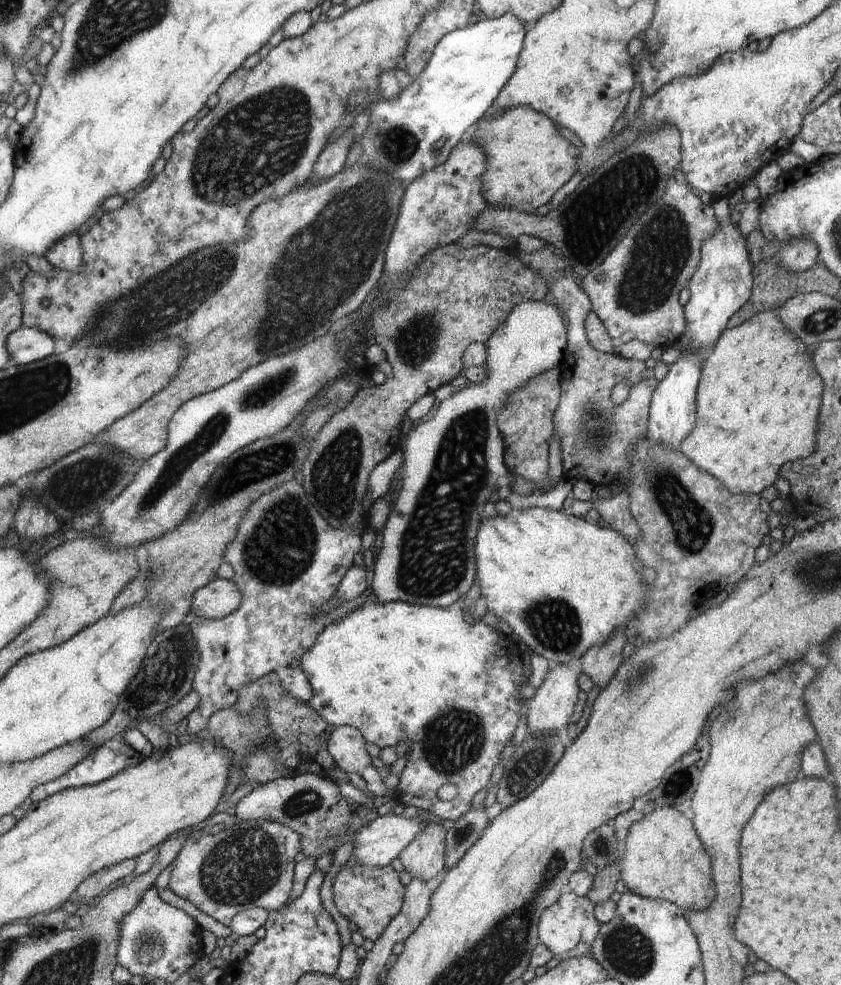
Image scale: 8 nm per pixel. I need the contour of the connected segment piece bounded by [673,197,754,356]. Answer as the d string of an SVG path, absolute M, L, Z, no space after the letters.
M729 197L714 198L710 203L716 218L718 228L712 232L708 240L702 242L700 252L700 266L692 274L688 283L690 299L684 307L684 322L686 330L680 336L680 340L673 346L682 352L686 350L698 350L702 356L706 356L718 338L722 336L730 318L736 314L751 299L754 281L752 272L754 266L750 262L750 254L746 250L746 236L740 234L738 227L730 222Z

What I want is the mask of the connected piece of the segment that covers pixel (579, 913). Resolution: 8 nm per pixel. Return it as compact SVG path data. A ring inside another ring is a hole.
M564 891L556 904L549 906L538 922L539 943L552 952L556 960L589 956L592 942L600 930L601 924L594 914L595 904L588 897L581 897L572 891Z

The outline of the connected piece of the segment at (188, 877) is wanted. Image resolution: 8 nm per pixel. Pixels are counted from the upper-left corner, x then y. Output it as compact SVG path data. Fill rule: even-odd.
M271 820L240 821L211 835L201 831L192 832L175 858L174 870L167 888L196 906L202 914L229 927L232 919L242 910L260 906L268 911L282 909L292 900L294 884L294 858L303 850L300 834Z

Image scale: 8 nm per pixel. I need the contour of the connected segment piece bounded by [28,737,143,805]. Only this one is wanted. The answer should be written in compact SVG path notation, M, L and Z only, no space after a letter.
M120 737L107 740L100 748L96 749L96 752L91 752L88 758L84 758L82 762L78 762L76 766L73 766L64 776L51 780L50 782L41 784L32 790L28 799L28 804L35 804L42 802L45 798L60 792L61 790L73 789L81 786L94 786L99 782L104 782L112 776L116 776L122 770L130 768L130 766L140 766L143 758L130 746L125 740Z

